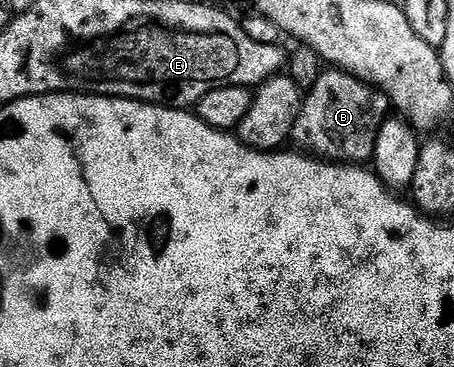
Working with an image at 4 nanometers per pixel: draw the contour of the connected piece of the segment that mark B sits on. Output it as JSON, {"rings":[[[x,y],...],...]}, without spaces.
{"rings":[[[334,67],[322,70],[317,82],[304,96],[301,114],[292,128],[290,144],[307,145],[307,153],[313,155],[313,147],[321,145],[355,145],[371,141],[376,137],[391,104],[388,96],[378,89],[372,89],[362,80]]]}

